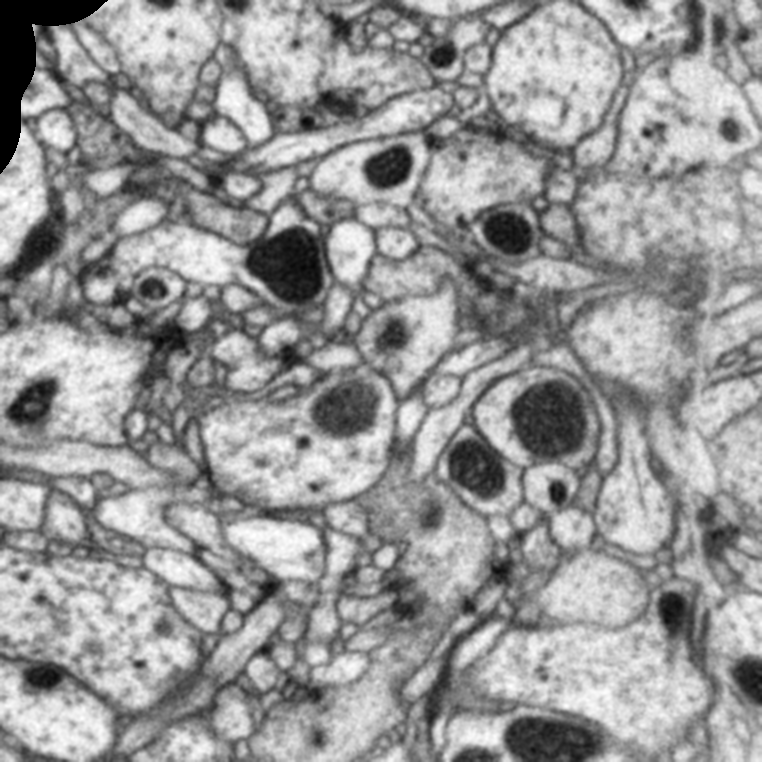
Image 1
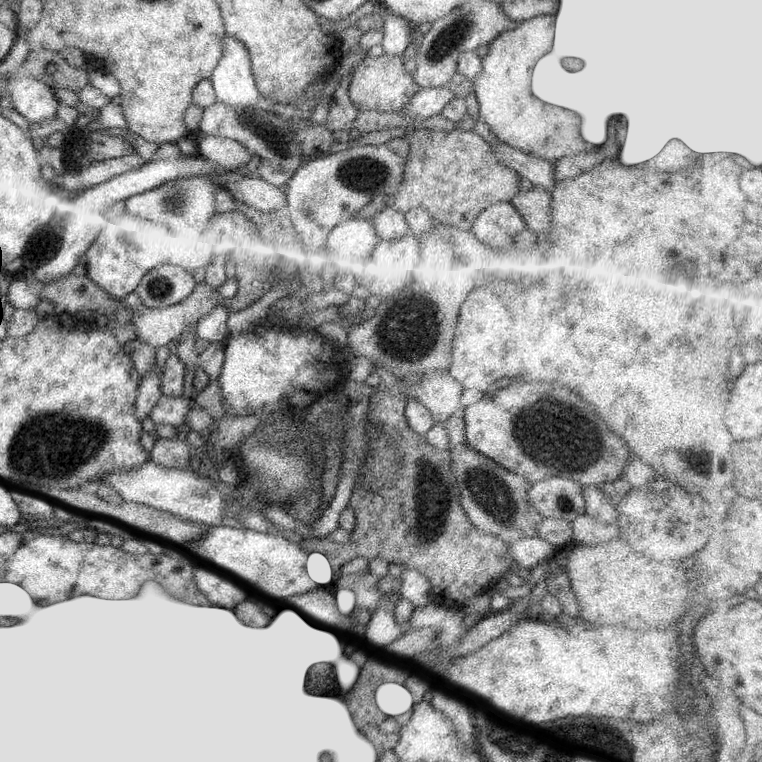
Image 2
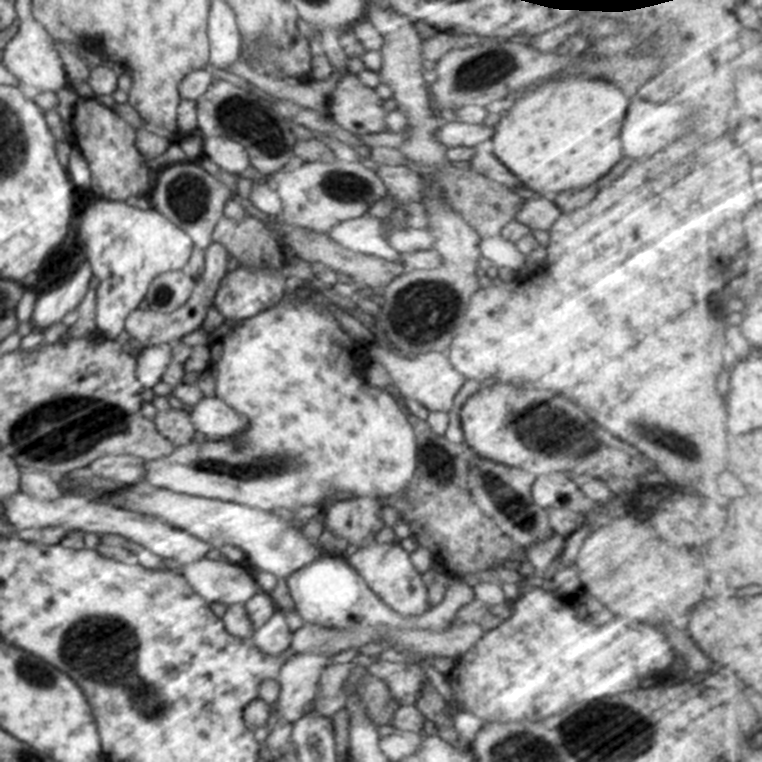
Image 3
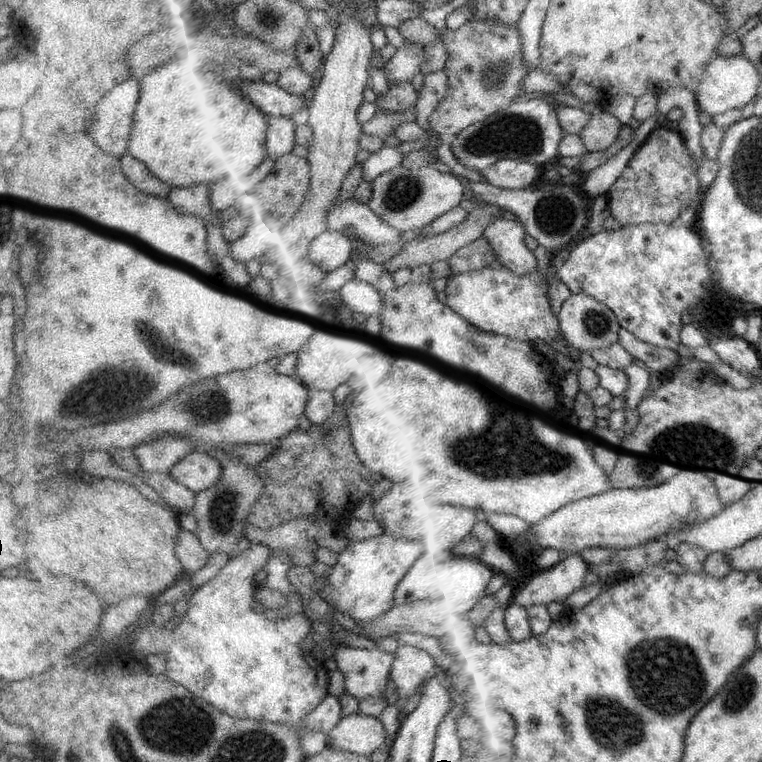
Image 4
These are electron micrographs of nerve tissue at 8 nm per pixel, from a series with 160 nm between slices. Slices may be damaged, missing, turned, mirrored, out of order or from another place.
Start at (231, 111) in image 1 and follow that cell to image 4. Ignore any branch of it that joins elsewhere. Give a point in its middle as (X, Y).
(530, 22)

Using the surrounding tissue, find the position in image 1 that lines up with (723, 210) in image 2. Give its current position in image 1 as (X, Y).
(733, 214)

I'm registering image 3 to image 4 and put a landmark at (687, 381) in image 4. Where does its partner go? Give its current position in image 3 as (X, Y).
(82, 361)

